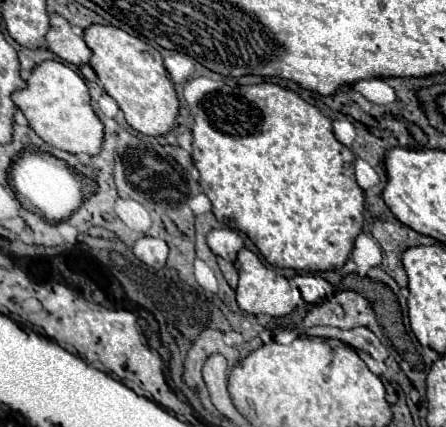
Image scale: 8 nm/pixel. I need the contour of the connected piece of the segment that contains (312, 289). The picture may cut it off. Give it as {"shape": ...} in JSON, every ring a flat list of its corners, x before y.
{"shape":[[297,274,293,278,293,282,297,284,301,296,305,302,309,304,317,304,325,298,325,280,321,276,315,276,315,274]]}

